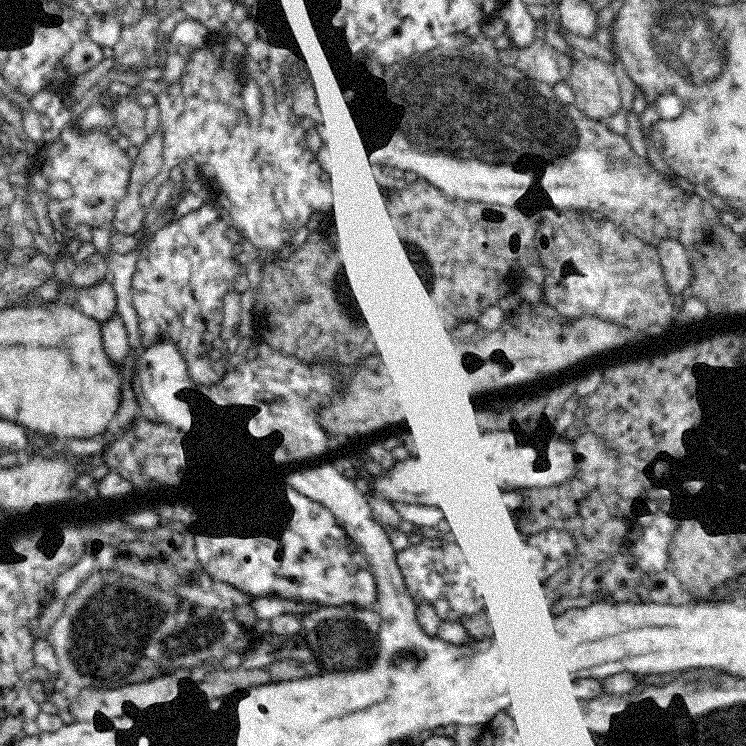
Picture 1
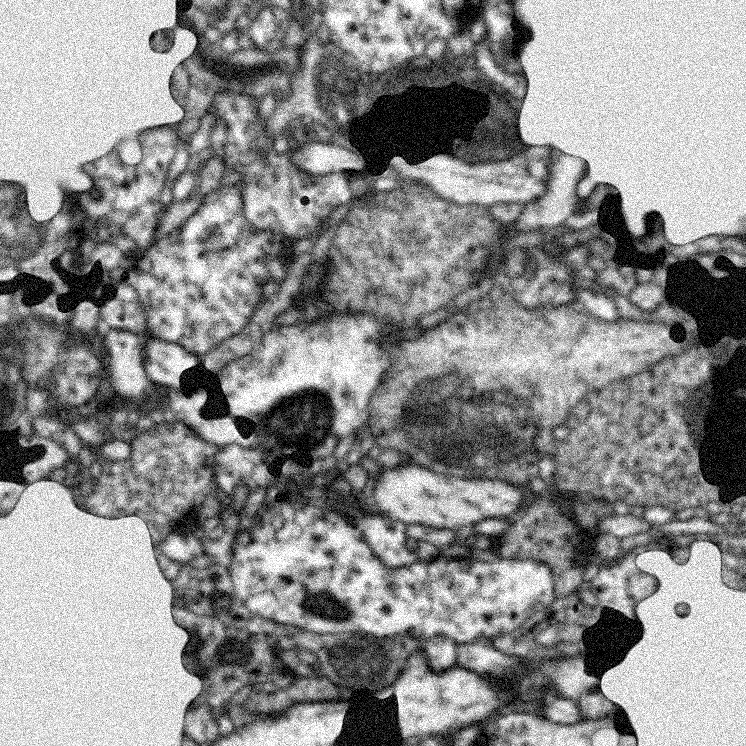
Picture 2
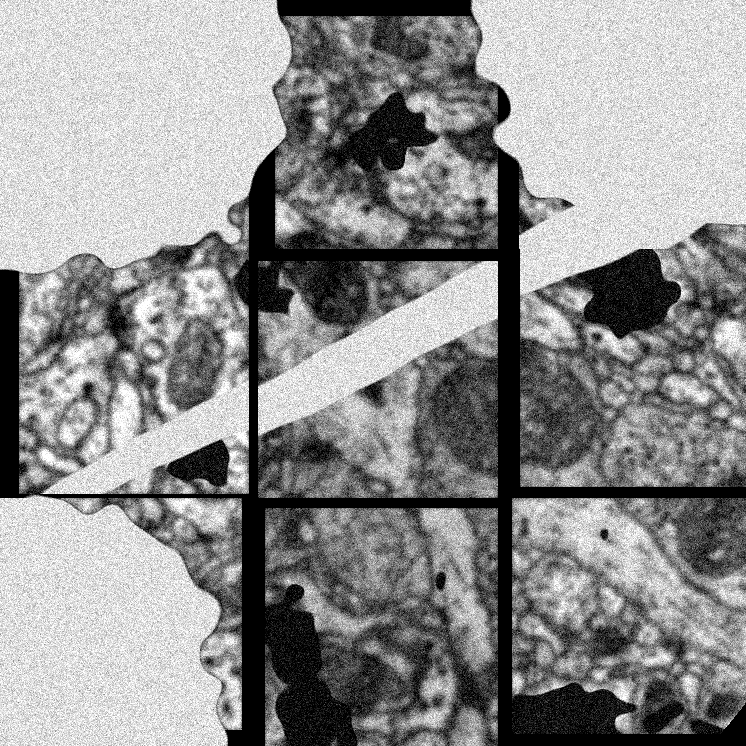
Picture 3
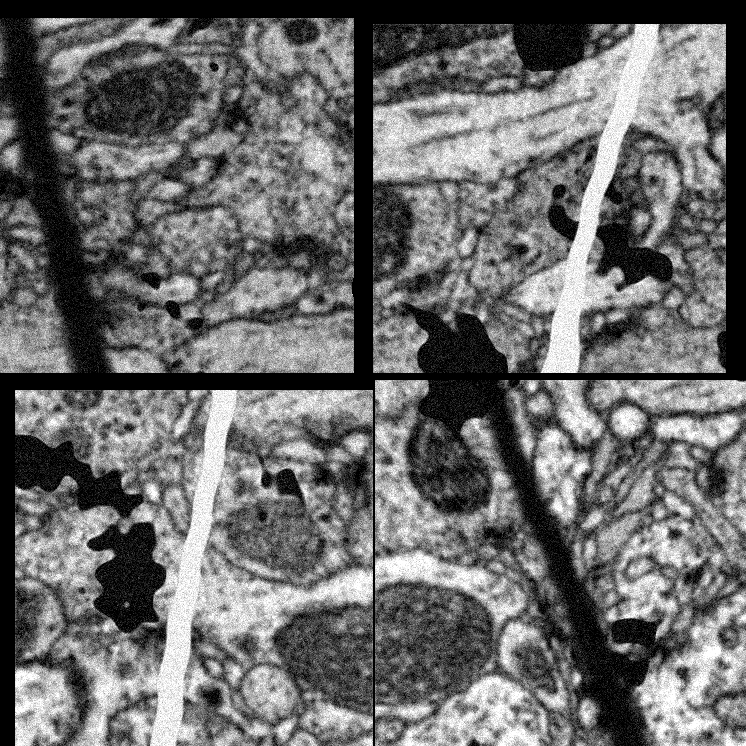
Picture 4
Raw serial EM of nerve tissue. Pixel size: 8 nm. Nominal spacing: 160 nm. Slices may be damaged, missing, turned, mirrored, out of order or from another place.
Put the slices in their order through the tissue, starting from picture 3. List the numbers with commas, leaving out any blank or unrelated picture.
3, 2, 1, 4

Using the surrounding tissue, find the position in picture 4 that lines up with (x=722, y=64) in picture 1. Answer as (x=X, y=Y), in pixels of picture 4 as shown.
(x=127, y=737)

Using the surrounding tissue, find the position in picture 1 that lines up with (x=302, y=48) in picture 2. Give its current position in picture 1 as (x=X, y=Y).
(x=281, y=70)

